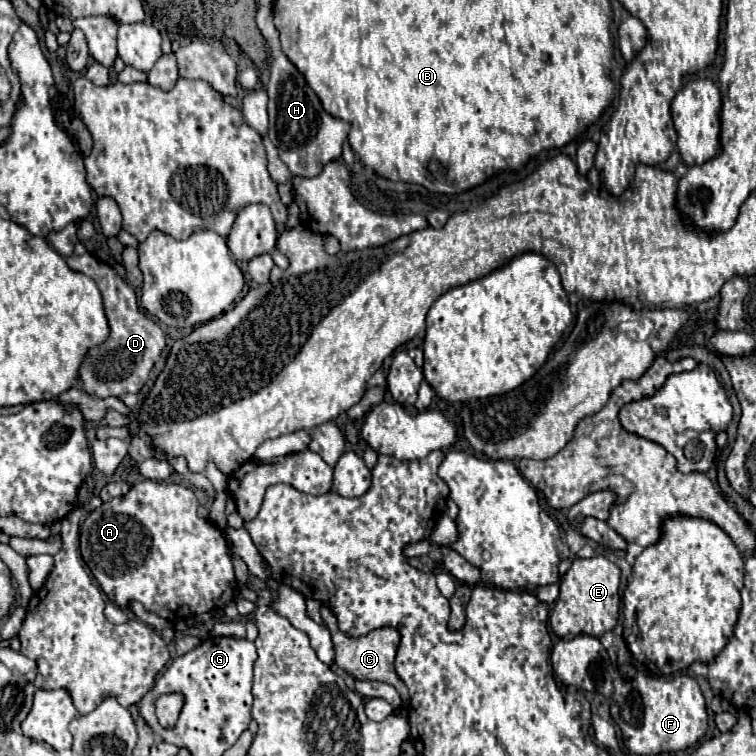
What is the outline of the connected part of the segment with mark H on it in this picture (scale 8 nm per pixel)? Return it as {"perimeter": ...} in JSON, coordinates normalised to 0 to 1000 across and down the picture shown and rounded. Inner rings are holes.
{"perimeter":[[[352,8],[341,11],[341,21],[339,21],[339,32],[347,42],[347,48],[354,56],[354,66],[357,66],[357,106],[352,111],[352,122],[354,122],[354,183],[360,183],[362,193],[368,196],[370,212],[381,220],[381,225],[389,233],[418,233],[423,230],[423,225],[450,209],[452,204],[452,190],[460,180],[463,164],[437,153],[421,127],[415,124],[415,119],[405,111],[402,101],[394,95],[394,90],[378,77],[378,71],[370,63],[370,50],[368,50],[368,40],[360,29],[360,13]]]}

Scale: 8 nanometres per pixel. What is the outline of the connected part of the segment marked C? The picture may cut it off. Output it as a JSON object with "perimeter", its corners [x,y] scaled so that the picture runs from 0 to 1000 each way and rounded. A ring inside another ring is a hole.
{"perimeter":[[[423,802],[423,815],[431,825],[431,831],[439,839],[439,849],[442,849],[442,878],[455,886],[458,892],[463,892],[471,899],[500,899],[500,902],[511,902],[519,905],[532,923],[532,934],[537,937],[541,933],[540,910],[534,907],[534,902],[526,897],[524,886],[521,886],[521,868],[524,868],[524,857],[529,852],[529,839],[524,831],[503,831],[503,833],[492,833],[487,836],[481,844],[460,844],[455,836],[447,833],[444,828],[444,815],[439,812],[439,807],[434,807],[434,802]]]}

